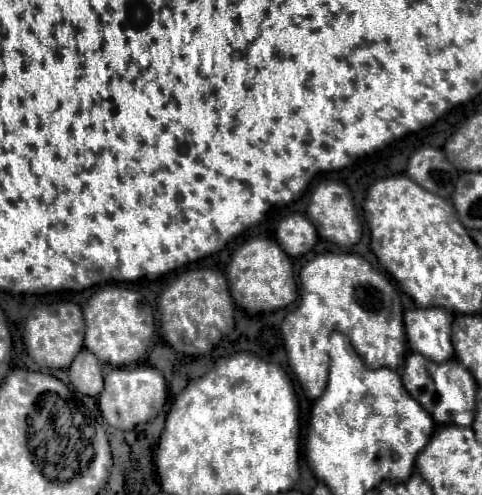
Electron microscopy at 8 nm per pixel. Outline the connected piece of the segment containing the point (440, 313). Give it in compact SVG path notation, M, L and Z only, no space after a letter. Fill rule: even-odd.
M433 306L433 308L407 310L405 332L409 348L413 352L423 352L423 356L435 362L453 358L451 318L443 308Z

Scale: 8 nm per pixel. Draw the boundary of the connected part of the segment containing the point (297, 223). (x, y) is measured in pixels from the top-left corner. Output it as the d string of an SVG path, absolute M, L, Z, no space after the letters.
M289 214L277 226L277 244L289 256L307 254L317 242L315 226L303 214Z

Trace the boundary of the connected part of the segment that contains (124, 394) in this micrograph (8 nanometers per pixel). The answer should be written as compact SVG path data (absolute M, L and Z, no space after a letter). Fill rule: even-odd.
M125 366L113 368L105 376L105 388L99 394L99 410L109 426L119 430L131 430L139 424L153 420L167 400L167 386L163 374L153 366Z

